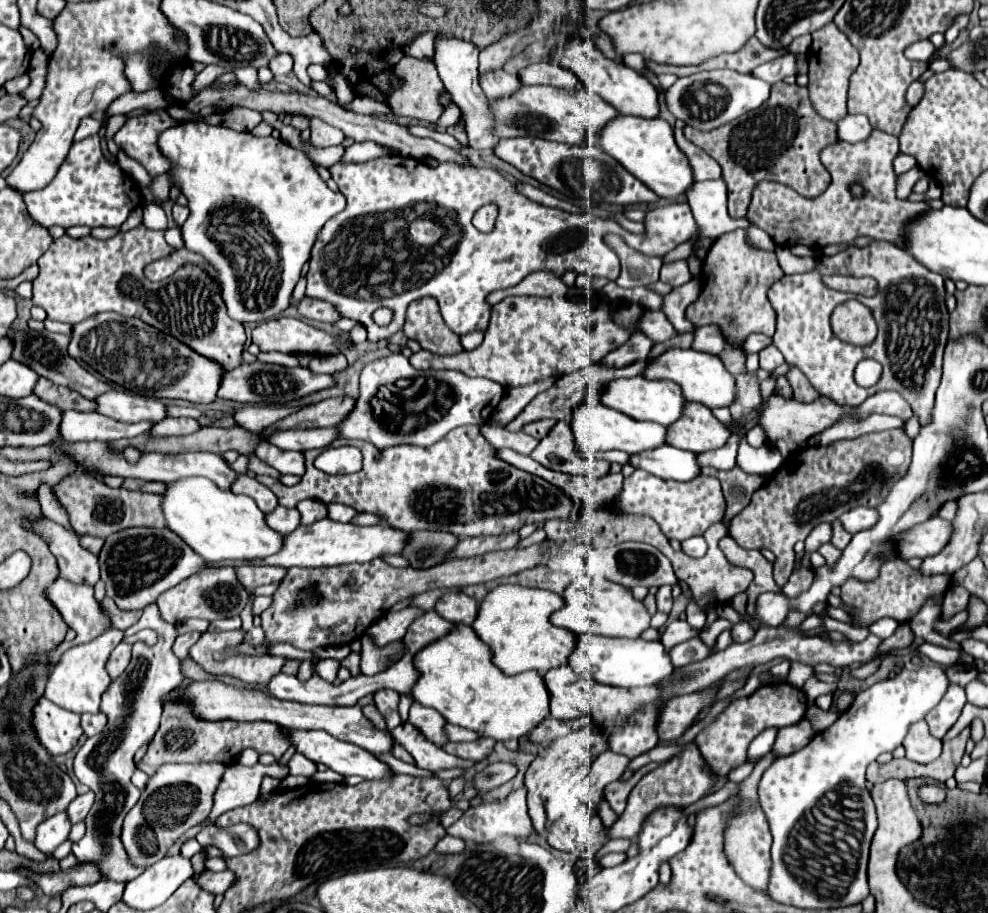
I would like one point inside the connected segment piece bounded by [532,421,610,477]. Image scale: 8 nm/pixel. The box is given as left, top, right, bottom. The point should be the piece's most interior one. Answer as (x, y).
(557, 451)

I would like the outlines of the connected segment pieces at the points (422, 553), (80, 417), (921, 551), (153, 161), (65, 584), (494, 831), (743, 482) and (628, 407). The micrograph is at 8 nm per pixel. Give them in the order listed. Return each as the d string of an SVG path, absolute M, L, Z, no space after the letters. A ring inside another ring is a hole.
M418 531L418 533L412 533L406 545L406 551L402 555L410 561L410 567L426 569L442 563L440 557L444 557L456 545L456 541L458 537L454 537L452 533Z
M68 409L60 421L60 435L64 441L112 441L130 439L152 429L152 423L120 423L102 413L82 413Z
M932 517L924 525L916 525L916 529L910 529L896 537L898 543L898 553L902 559L912 559L920 557L926 559L930 555L936 555L948 545L952 537L952 521L938 517Z
M156 109L146 115L130 117L114 135L114 143L128 157L136 159L152 177L156 177L168 171L168 163L160 155L156 139L164 129L172 125L176 125L174 119L162 109Z
M56 579L48 591L48 599L60 611L66 625L76 631L72 645L88 643L100 633L108 631L108 617L100 609L100 603L94 599L94 589L90 585L74 585L66 579Z
M518 789L506 797L506 801L496 801L496 803L482 803L478 807L470 807L464 811L464 815L446 829L448 835L460 837L464 841L476 841L476 843L492 843L494 839L502 835L510 837L520 837L526 839L530 835L536 835L536 829L532 825L532 817L528 817L528 801L526 801L526 789Z
M702 467L702 473L716 477L722 483L722 493L726 499L726 521L730 521L750 503L752 493L760 489L766 479L758 475L744 475L744 471L740 471L738 467L734 467L732 471L716 471L712 467Z
M632 377L632 379L618 379L612 381L612 385L606 385L602 393L602 403L636 419L636 421L654 421L660 425L672 425L682 417L684 411L684 395L680 385L672 381L650 381L646 377Z

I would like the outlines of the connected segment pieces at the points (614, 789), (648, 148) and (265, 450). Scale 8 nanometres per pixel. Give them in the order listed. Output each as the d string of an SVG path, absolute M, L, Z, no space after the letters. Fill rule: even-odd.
M650 763L650 765L644 765L642 769L638 769L632 777L628 777L626 781L614 781L610 785L606 785L604 789L604 795L606 795L606 801L610 803L610 807L614 811L622 811L626 807L626 799L630 795L630 791L634 789L634 785L648 773L652 771L654 767L658 767L658 763Z
M620 115L610 121L600 133L600 147L612 155L626 171L636 175L646 187L650 187L658 197L676 199L686 195L694 185L694 173L688 165L688 157L680 151L674 141L674 131L664 119L640 119L632 115Z
M260 443L256 449L256 457L280 473L304 475L304 453L302 451L282 451L272 443Z

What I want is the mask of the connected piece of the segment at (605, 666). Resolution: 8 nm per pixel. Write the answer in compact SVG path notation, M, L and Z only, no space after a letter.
M578 635L578 649L570 655L570 667L580 671L582 677L592 677L604 685L614 687L648 687L658 685L662 679L670 677L674 665L666 647L660 641L644 641L644 639L616 639L602 635Z

